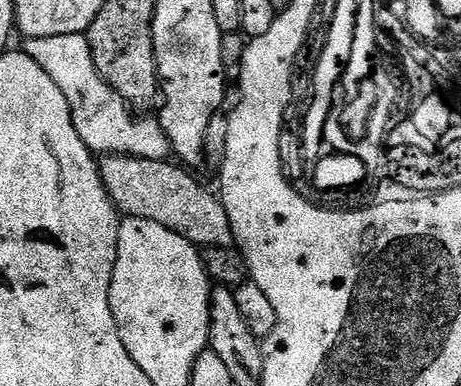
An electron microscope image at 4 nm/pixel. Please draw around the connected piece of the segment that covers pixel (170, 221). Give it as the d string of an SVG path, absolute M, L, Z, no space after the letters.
M105 155L99 161L100 177L114 202L116 211L125 217L146 218L182 234L201 249L233 247L232 227L224 202L215 191L203 188L187 167L171 159L150 161L146 158Z

